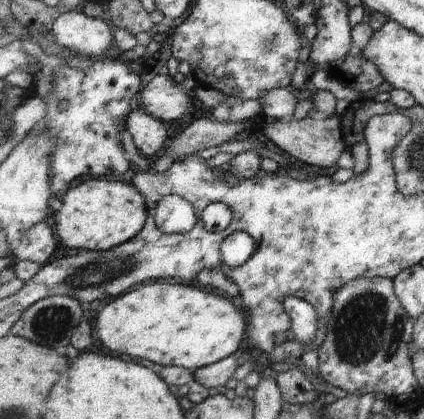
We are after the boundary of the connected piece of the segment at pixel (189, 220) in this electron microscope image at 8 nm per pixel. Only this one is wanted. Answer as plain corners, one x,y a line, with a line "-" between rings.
176,195
164,197
154,210
158,225
165,233
190,233
200,222
196,207

